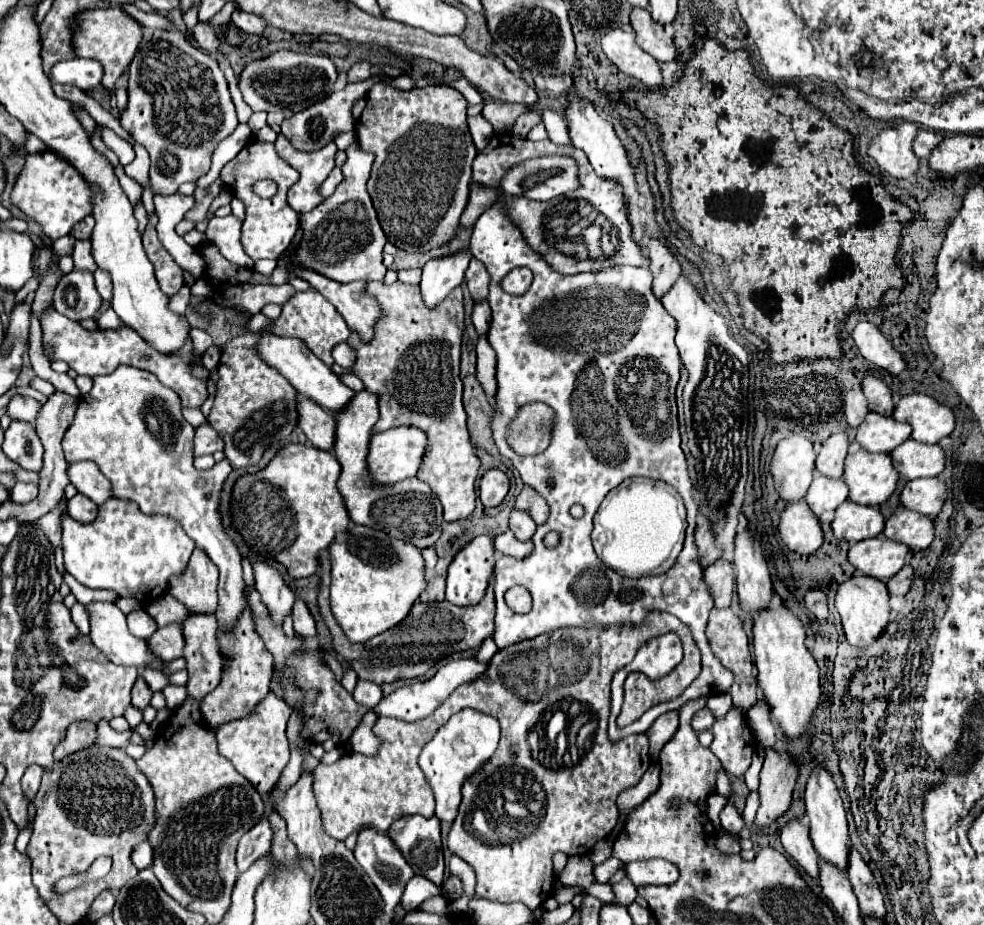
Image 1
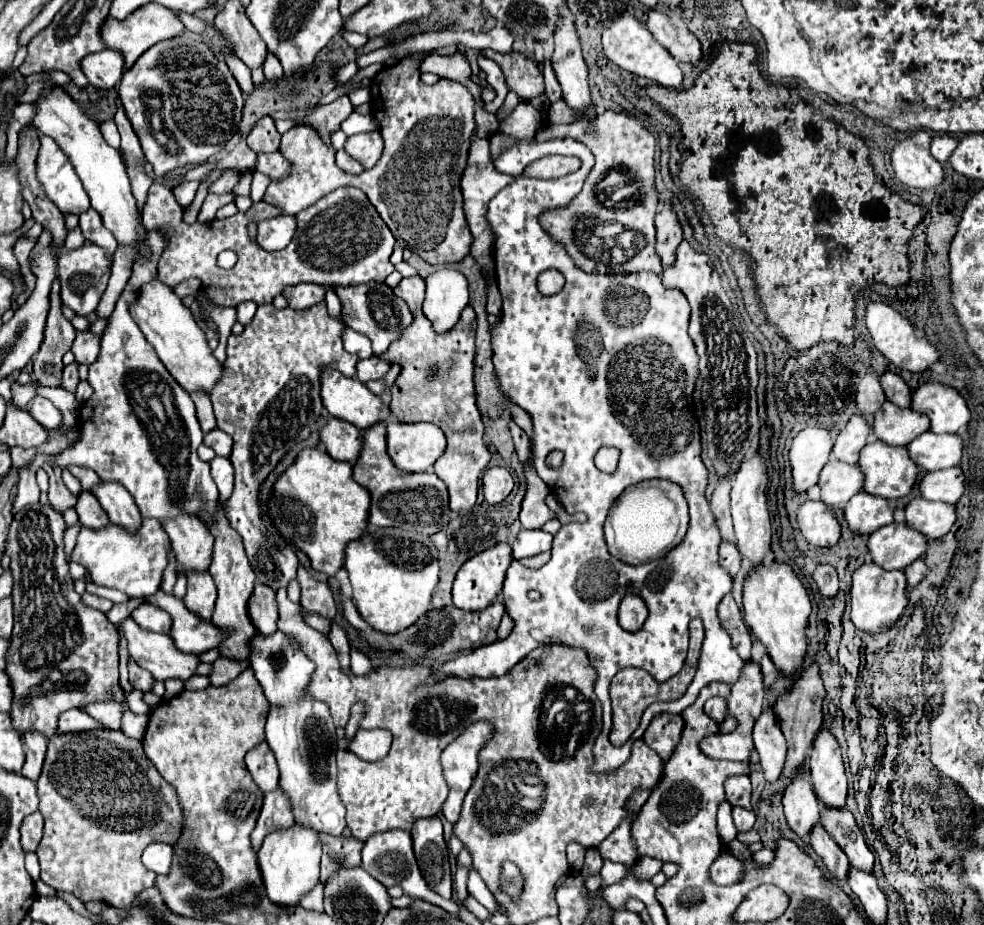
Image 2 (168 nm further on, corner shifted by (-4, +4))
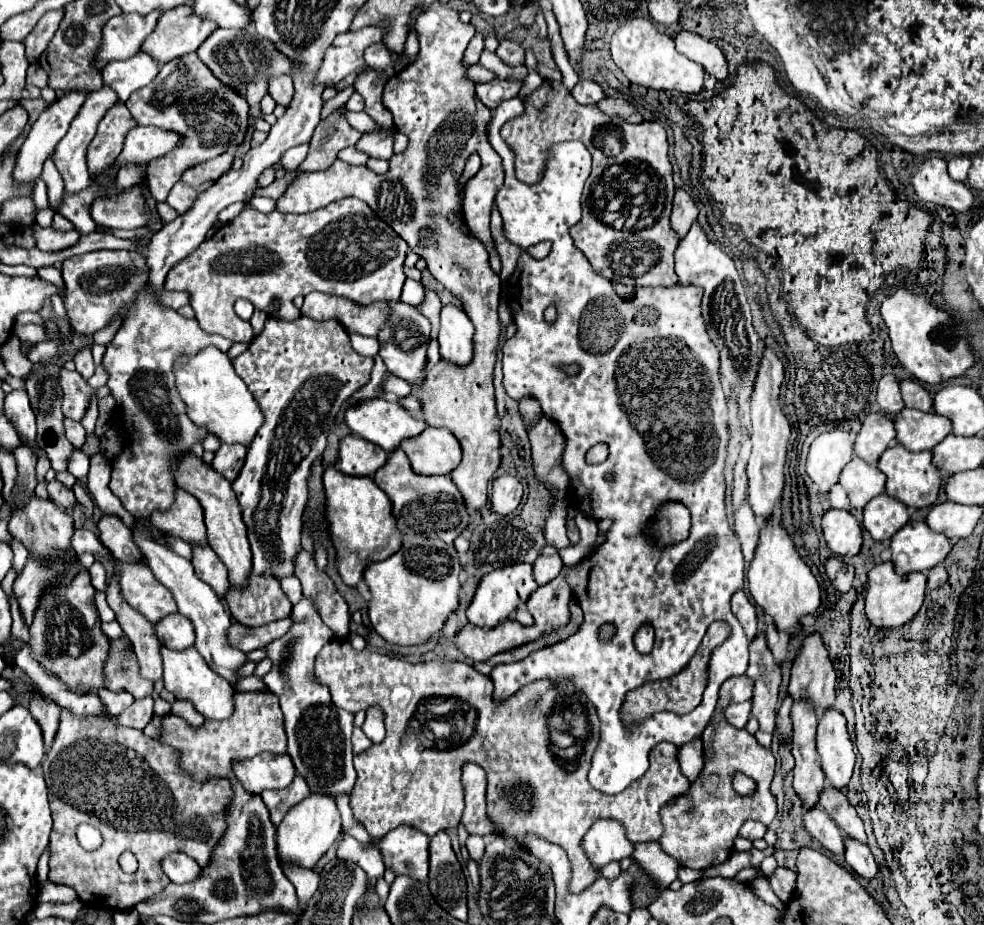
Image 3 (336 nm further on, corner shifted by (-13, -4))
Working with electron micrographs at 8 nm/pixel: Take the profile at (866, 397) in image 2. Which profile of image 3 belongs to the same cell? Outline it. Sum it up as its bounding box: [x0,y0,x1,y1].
[877,374,903,416]

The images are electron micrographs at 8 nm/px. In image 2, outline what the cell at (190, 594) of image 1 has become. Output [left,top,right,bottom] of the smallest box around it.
[162,516,214,570]

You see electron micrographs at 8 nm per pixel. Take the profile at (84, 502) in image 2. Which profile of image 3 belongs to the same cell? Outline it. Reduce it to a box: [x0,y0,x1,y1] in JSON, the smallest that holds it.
[97,516,143,562]

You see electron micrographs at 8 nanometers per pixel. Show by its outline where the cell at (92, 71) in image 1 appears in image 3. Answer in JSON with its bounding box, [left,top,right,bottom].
[101,52,159,102]

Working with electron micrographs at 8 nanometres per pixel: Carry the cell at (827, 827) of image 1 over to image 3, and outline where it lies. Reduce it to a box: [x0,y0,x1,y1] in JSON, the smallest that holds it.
[817,708,855,792]

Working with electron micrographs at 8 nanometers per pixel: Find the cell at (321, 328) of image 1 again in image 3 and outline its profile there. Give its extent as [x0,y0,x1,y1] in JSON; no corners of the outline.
[231,316,373,580]

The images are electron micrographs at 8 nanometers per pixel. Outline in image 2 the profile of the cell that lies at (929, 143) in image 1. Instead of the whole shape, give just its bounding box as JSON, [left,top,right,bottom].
[932,136,958,162]

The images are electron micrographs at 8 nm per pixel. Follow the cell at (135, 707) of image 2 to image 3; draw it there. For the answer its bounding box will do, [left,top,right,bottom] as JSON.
[101,620,129,642]

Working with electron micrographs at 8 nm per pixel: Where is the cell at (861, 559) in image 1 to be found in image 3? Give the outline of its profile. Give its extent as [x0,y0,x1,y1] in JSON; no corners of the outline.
[891,520,949,576]

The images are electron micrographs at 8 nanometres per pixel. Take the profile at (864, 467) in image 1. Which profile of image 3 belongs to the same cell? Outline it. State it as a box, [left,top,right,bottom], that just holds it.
[877,444,941,508]

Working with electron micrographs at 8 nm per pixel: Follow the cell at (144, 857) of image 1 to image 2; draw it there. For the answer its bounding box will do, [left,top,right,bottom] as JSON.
[142,842,174,874]

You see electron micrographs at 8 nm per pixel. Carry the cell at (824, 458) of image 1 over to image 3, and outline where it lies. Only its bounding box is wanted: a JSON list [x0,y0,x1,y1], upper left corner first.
[855,414,895,464]

